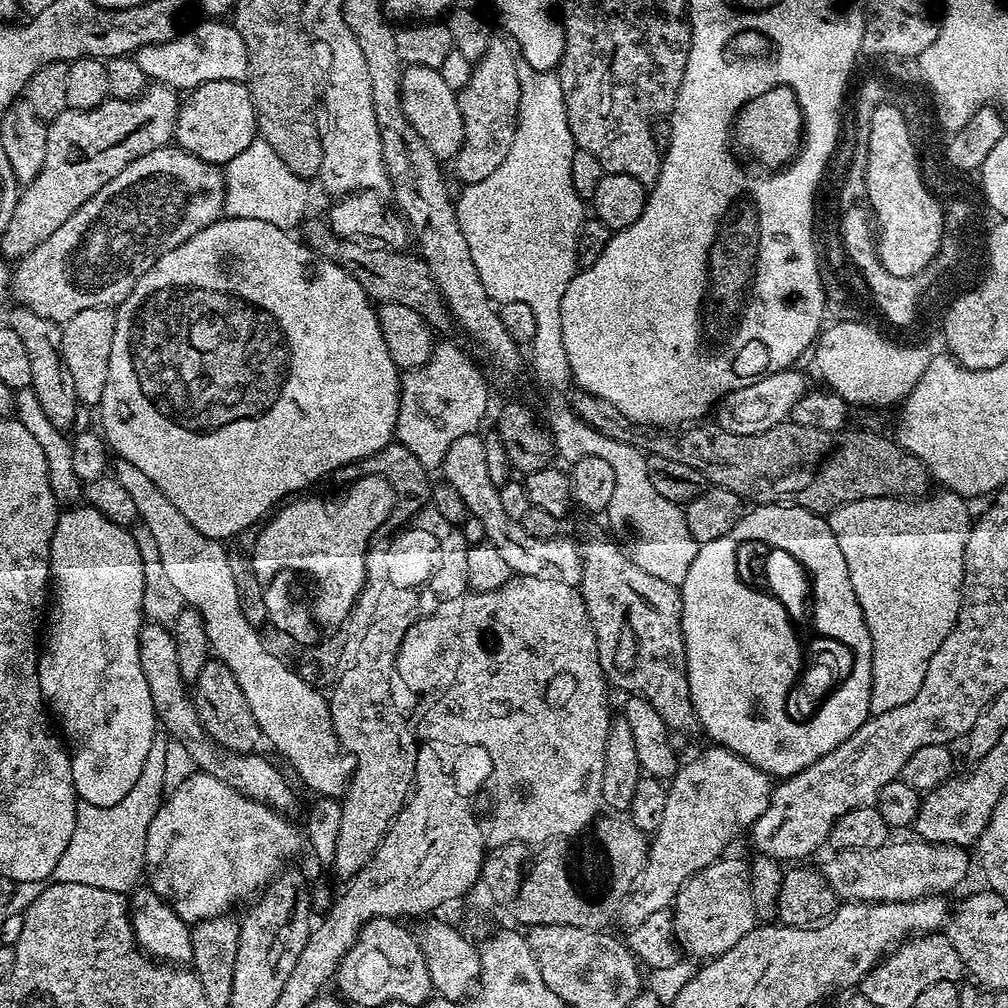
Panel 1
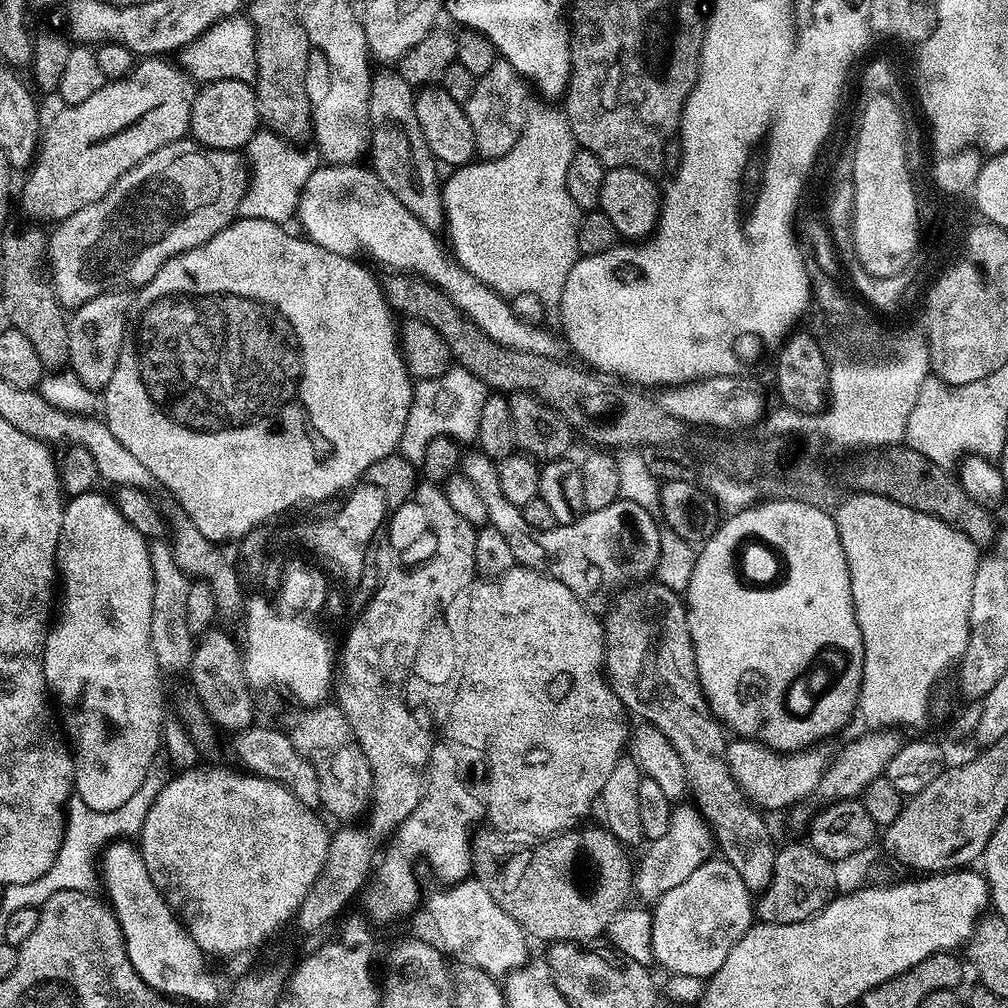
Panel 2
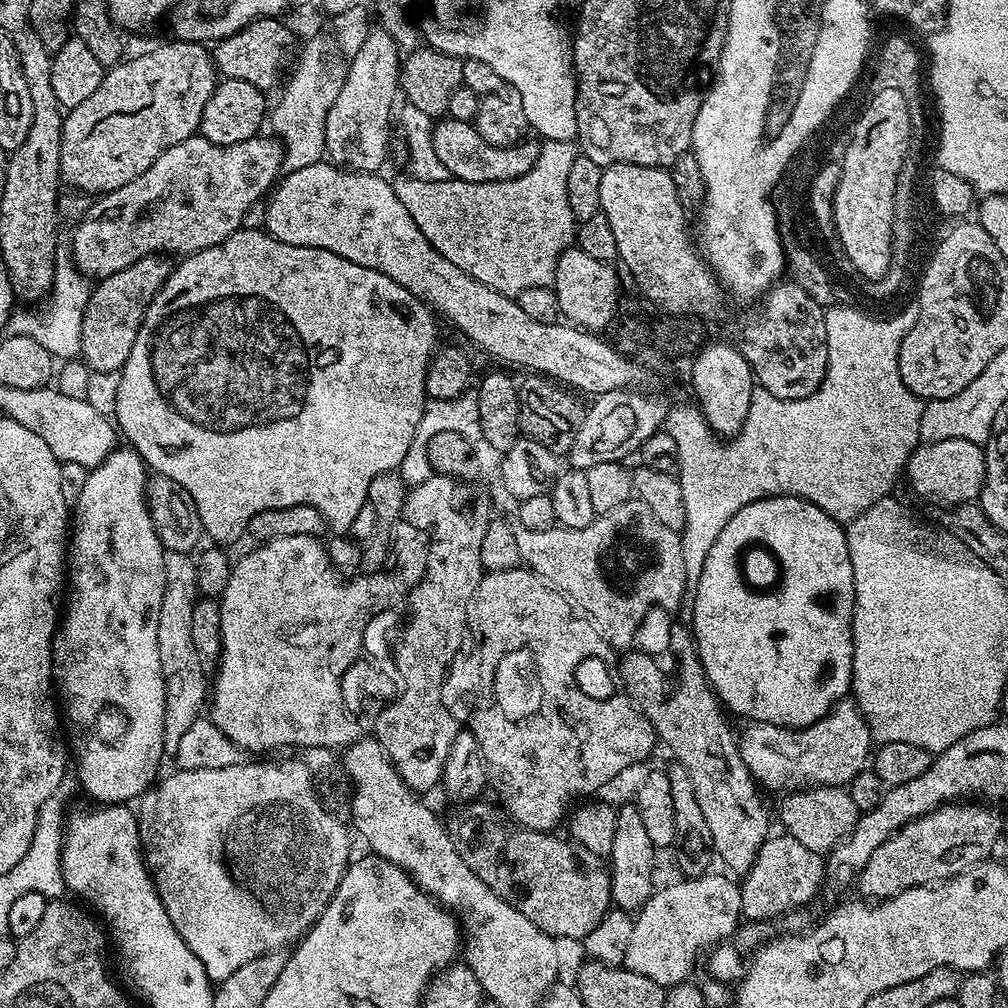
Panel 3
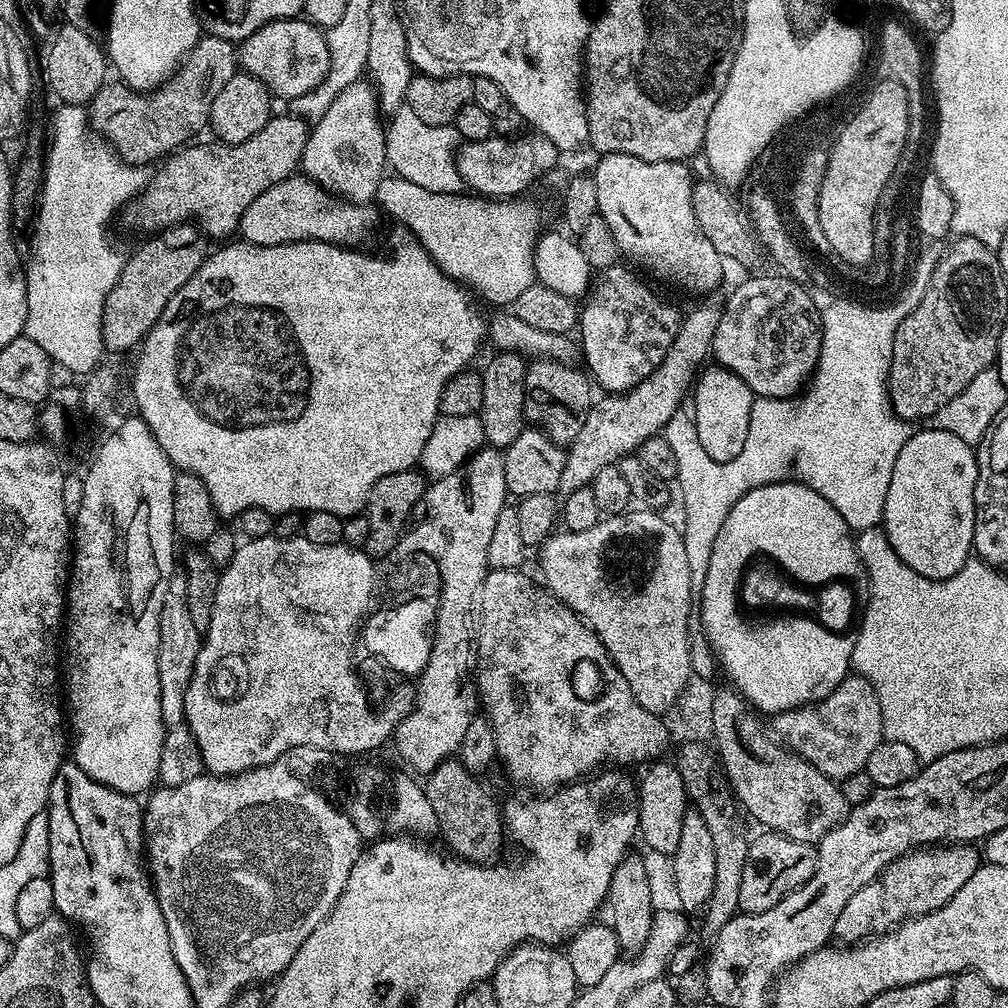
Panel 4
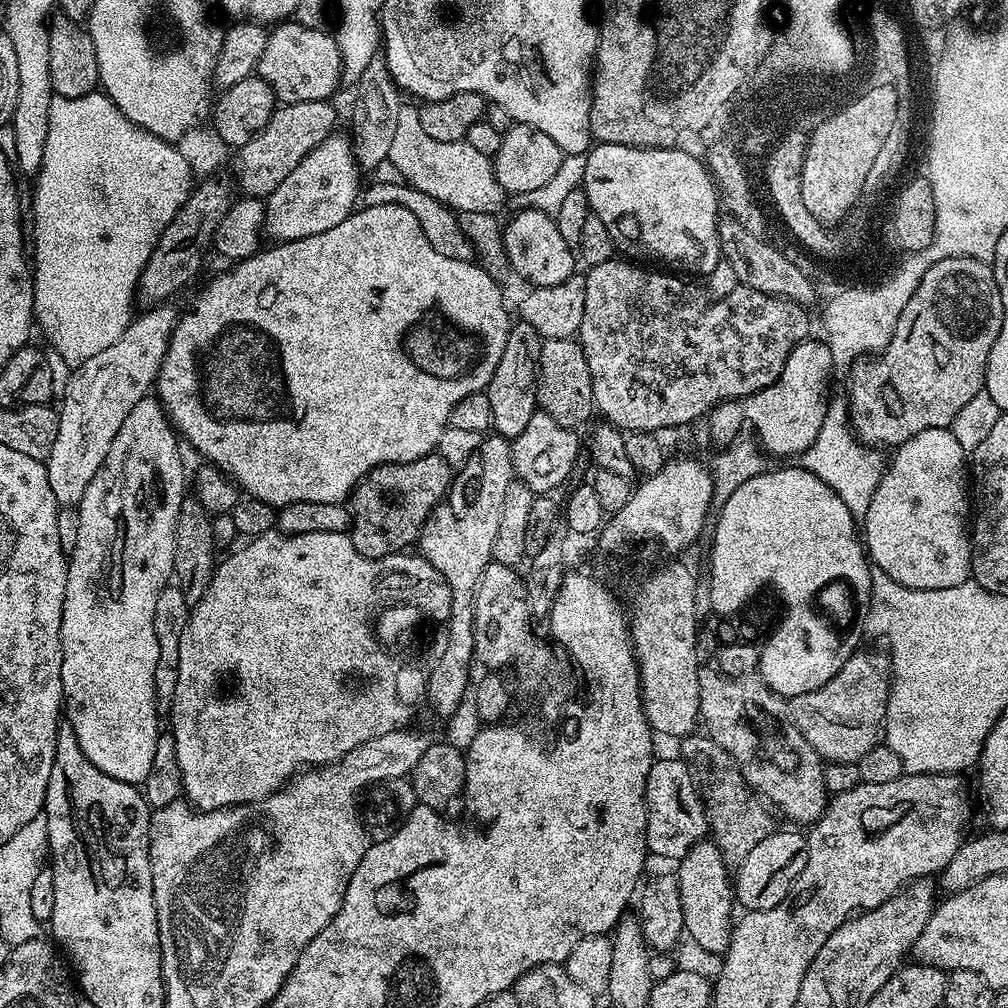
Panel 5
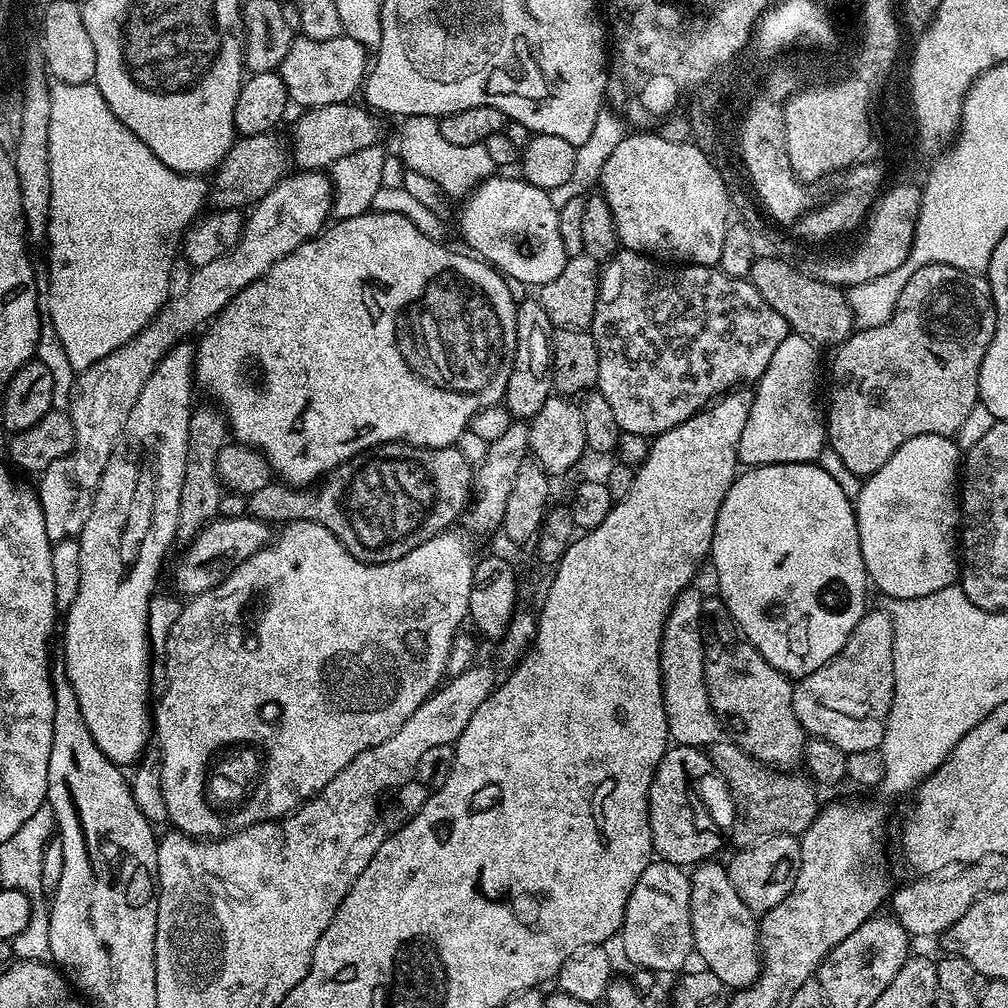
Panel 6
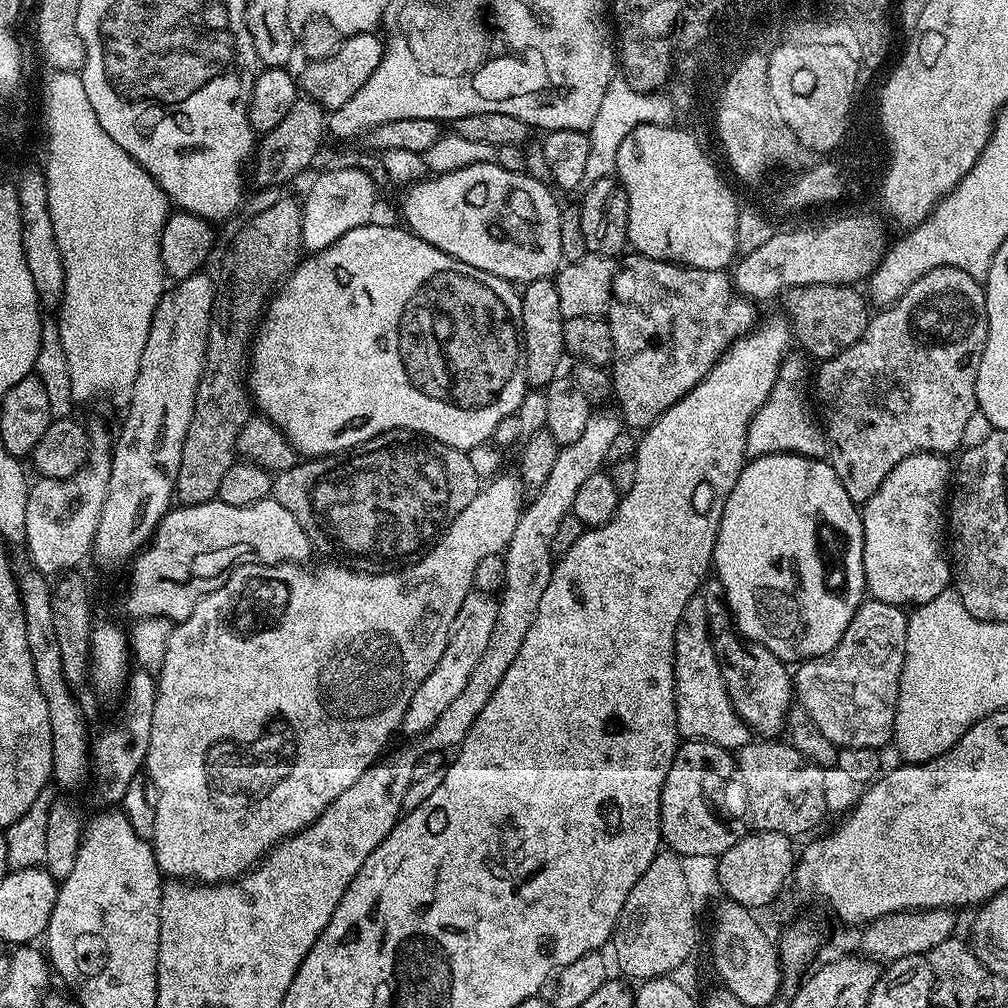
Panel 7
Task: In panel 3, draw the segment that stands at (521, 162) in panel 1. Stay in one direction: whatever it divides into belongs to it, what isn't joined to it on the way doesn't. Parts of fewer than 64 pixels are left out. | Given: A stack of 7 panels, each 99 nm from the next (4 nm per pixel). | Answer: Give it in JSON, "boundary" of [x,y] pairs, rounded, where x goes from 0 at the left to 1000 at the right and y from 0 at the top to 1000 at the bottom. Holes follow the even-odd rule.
{"boundary":[[[540,139],[526,169],[511,177],[490,181],[462,181],[451,177],[419,180],[402,174],[390,178],[388,184],[391,192],[395,192],[395,200],[407,208],[407,216],[411,216],[415,228],[423,232],[423,238],[438,256],[450,260],[454,268],[462,268],[466,276],[474,276],[474,280],[510,296],[518,288],[526,288],[526,284],[548,286],[552,281],[554,256],[568,245],[573,219],[562,196],[562,177],[572,153],[568,140]]]}

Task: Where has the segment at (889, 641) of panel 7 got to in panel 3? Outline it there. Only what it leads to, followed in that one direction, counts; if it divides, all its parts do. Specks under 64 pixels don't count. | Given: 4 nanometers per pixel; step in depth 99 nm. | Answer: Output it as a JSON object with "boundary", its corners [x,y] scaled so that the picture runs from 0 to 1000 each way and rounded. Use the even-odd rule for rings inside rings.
{"boundary":[[[845,692],[834,693],[833,697],[828,698],[814,714],[809,714],[798,722],[777,722],[749,716],[743,717],[741,721],[738,727],[736,725],[733,727],[732,737],[746,773],[755,783],[763,782],[766,786],[774,786],[773,788],[781,788],[803,780],[818,782],[840,780],[850,768],[858,765],[867,742],[865,725],[861,723],[859,712],[853,707],[853,701]]]}

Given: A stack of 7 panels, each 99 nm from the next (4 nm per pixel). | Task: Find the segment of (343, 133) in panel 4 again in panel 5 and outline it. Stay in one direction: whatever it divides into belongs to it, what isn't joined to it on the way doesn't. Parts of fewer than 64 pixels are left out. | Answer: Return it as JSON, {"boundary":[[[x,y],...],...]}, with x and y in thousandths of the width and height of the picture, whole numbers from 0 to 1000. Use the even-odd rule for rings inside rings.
{"boundary":[[[327,134],[312,149],[308,149],[308,153],[304,153],[304,157],[300,157],[300,161],[296,161],[296,165],[292,165],[292,169],[288,169],[288,173],[284,173],[284,177],[280,177],[277,185],[264,195],[262,224],[265,233],[271,234],[271,239],[308,236],[308,232],[319,232],[319,228],[327,228],[335,224],[335,220],[343,220],[343,216],[349,213],[359,194],[359,168],[353,161],[353,149],[349,146],[348,138],[344,134],[337,134]]]}

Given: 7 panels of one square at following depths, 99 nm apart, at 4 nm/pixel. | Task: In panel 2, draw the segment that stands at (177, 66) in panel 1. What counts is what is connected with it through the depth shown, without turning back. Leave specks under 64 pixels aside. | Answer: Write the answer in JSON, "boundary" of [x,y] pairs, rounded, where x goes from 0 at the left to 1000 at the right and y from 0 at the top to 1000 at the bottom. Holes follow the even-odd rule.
{"boundary":[[[235,14],[213,24],[190,44],[177,53],[177,63],[191,80],[199,84],[235,79],[253,84],[256,62],[254,61],[254,27],[245,15]]]}

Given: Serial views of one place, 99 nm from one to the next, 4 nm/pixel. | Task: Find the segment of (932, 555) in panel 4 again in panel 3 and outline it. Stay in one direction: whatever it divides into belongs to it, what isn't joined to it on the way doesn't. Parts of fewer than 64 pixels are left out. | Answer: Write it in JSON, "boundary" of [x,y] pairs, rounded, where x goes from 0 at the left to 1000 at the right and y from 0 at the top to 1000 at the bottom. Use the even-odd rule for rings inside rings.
{"boundary":[[[954,435],[914,439],[901,455],[901,480],[925,500],[947,502],[967,497],[976,483],[976,444]]]}

